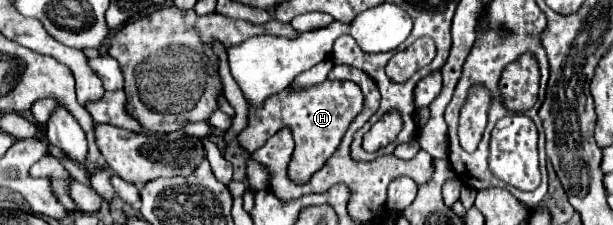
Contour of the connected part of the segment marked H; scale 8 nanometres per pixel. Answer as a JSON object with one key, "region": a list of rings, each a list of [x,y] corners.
{"region":[[[324,80],[322,84],[302,90],[286,88],[276,96],[270,96],[262,106],[248,104],[248,126],[238,134],[238,144],[244,152],[252,154],[254,150],[262,148],[262,144],[278,130],[290,128],[295,148],[288,165],[288,175],[295,183],[304,184],[336,152],[344,132],[348,130],[348,124],[356,118],[356,112],[360,112],[362,104],[364,96],[360,88],[356,88],[356,84],[352,82]]]}

